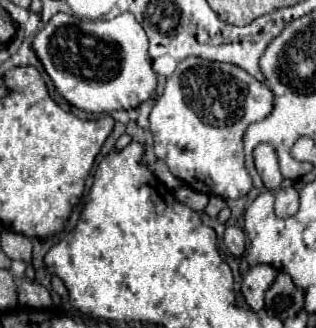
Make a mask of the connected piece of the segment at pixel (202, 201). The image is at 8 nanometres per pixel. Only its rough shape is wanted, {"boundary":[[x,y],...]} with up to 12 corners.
{"boundary":[[186,186],[176,190],[182,204],[204,212],[208,196]]}

